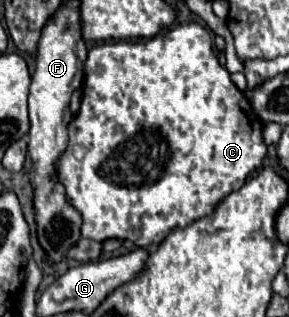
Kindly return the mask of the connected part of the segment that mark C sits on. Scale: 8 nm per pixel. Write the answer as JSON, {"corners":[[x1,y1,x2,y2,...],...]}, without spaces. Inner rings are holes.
{"corners":[[187,22,187,24,177,24,175,28,157,34,153,38,129,40,129,42,103,42,89,50,85,62,81,108,77,116,69,122,69,146,65,154,59,158,59,180,67,190,69,202,83,214,83,228,81,228,83,238,91,238,97,242,119,238,119,240,131,240,139,248,151,248,161,244,173,228,183,228,189,222,211,214,215,204,225,194,245,184,251,172,261,166,265,154,267,154,267,144,263,140,263,122,255,116,249,98,233,84,227,68,219,64,219,58,213,52,213,42,209,32,197,22]]}

